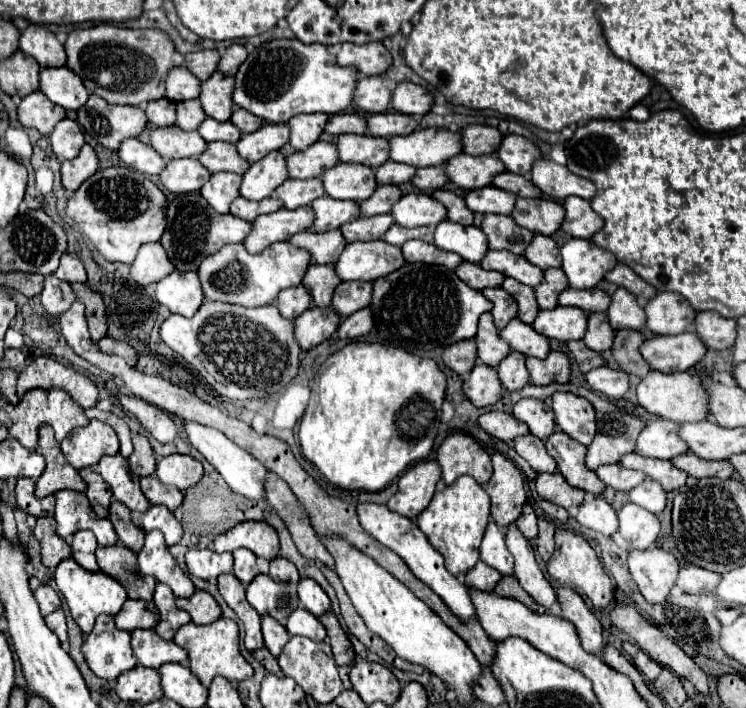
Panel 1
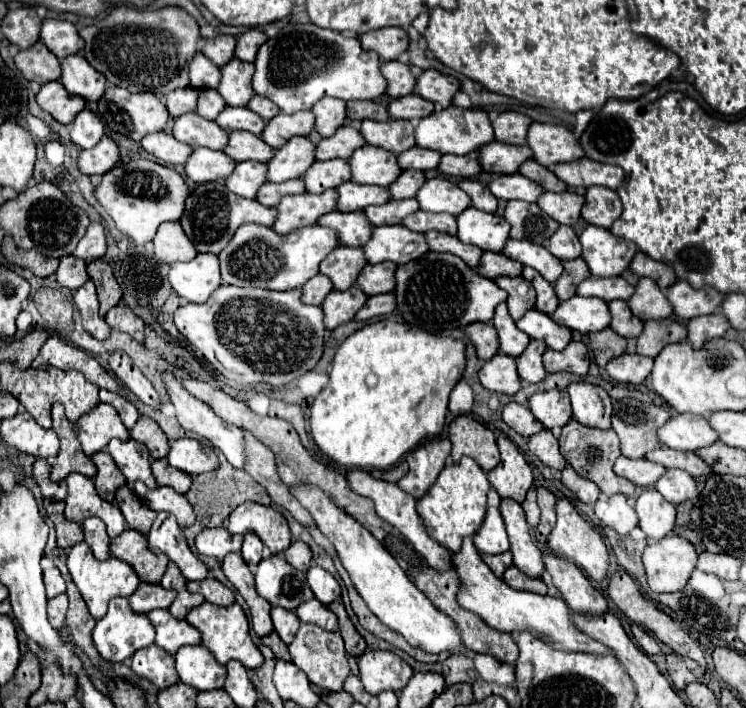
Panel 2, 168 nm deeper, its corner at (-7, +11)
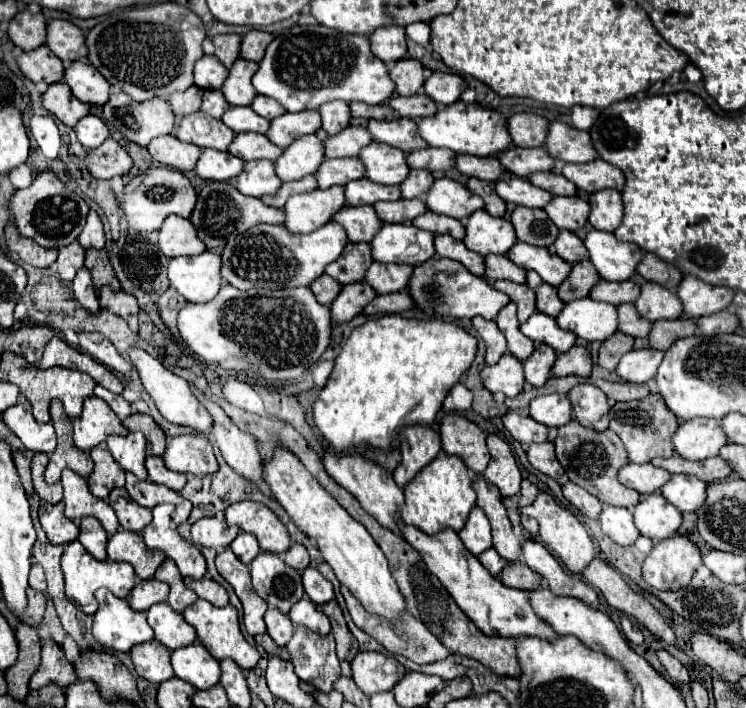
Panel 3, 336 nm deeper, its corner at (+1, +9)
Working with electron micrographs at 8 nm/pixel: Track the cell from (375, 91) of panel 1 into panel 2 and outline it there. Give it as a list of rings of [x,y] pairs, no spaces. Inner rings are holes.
[[[400,61],[382,63],[382,75],[388,79],[388,95],[390,97],[402,97],[410,95],[416,87],[416,77],[410,71],[410,65],[404,65]]]

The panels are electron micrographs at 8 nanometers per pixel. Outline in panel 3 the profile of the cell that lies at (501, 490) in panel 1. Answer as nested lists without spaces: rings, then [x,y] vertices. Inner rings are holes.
[[[488,435],[488,449],[490,449],[490,463],[484,471],[484,479],[496,485],[502,497],[512,497],[520,491],[520,469],[512,455],[512,449],[506,441],[498,435]]]

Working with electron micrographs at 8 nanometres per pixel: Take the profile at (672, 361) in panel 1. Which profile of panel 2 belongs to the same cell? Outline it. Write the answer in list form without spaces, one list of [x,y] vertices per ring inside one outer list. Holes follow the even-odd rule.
[[[712,313],[706,317],[694,317],[688,321],[688,343],[692,347],[702,347],[706,341],[714,339],[714,337],[722,337],[728,329],[730,323],[722,313]]]

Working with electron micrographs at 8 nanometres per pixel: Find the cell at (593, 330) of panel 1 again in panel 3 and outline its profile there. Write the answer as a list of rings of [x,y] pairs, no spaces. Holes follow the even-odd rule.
[[[624,303],[618,305],[618,331],[630,335],[630,337],[646,337],[650,331],[650,321],[642,319],[636,311],[634,305]]]

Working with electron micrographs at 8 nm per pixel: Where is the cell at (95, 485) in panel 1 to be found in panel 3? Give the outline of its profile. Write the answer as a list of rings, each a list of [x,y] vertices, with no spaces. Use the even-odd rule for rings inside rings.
[[[94,447],[90,451],[90,457],[94,461],[94,471],[88,477],[88,487],[94,497],[106,499],[114,487],[124,487],[124,471],[112,459],[110,451]]]

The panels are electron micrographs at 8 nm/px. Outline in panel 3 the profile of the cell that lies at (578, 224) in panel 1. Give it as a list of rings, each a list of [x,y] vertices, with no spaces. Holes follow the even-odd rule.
[[[602,189],[590,193],[588,223],[600,231],[614,231],[622,221],[622,199],[616,189]]]

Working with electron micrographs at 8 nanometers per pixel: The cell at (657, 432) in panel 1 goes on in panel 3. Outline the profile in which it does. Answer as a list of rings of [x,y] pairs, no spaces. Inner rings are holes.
[[[696,417],[678,425],[672,435],[674,451],[686,459],[700,461],[718,455],[718,449],[728,443],[718,421]]]

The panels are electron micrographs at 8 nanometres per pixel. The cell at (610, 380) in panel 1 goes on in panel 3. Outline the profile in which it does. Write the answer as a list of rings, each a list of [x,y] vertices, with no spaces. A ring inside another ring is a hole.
[[[634,349],[626,353],[620,363],[616,365],[616,375],[628,383],[646,383],[656,375],[656,369],[662,361],[662,351],[650,351],[650,349]]]

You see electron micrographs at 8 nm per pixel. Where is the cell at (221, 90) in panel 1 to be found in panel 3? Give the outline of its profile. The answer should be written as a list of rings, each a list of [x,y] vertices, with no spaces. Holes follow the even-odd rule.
[[[238,59],[234,63],[234,67],[230,69],[220,89],[230,105],[250,105],[252,103],[252,99],[256,97],[256,91],[250,79],[256,73],[256,69],[258,69],[258,63],[252,63],[246,59]]]

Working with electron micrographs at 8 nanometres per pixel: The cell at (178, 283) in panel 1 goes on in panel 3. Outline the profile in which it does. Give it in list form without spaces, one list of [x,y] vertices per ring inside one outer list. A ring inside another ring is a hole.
[[[204,251],[194,257],[170,259],[168,279],[186,301],[208,303],[222,287],[220,255]]]

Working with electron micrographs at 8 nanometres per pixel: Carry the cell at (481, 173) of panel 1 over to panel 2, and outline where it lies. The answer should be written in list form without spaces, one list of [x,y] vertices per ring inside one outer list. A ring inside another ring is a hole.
[[[494,141],[494,143],[488,143],[480,149],[482,167],[488,173],[518,171],[518,167],[528,159],[532,159],[532,151],[528,149],[528,145],[516,147],[516,145]]]

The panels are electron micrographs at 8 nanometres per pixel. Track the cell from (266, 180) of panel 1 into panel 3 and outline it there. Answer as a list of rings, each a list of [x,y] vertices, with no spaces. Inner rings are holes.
[[[302,135],[282,151],[282,155],[274,161],[274,167],[276,175],[282,181],[294,181],[314,173],[322,161],[324,161],[322,141],[316,135]]]

